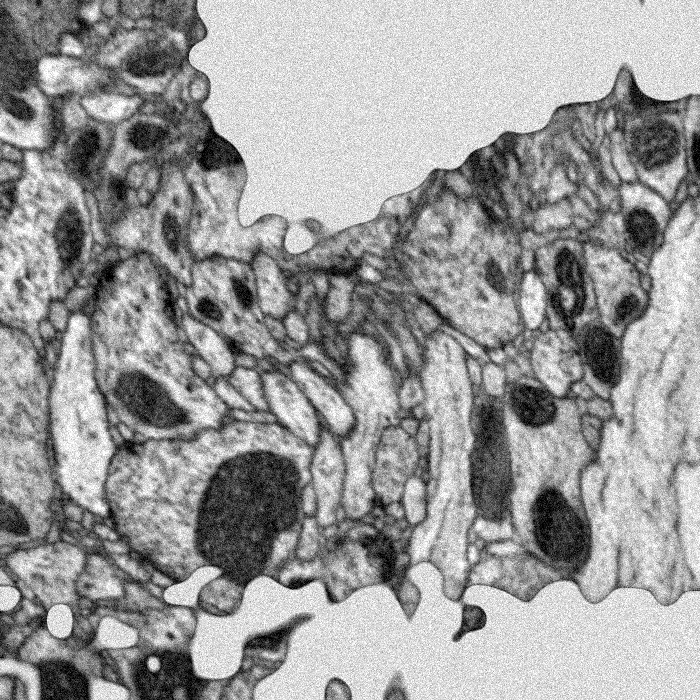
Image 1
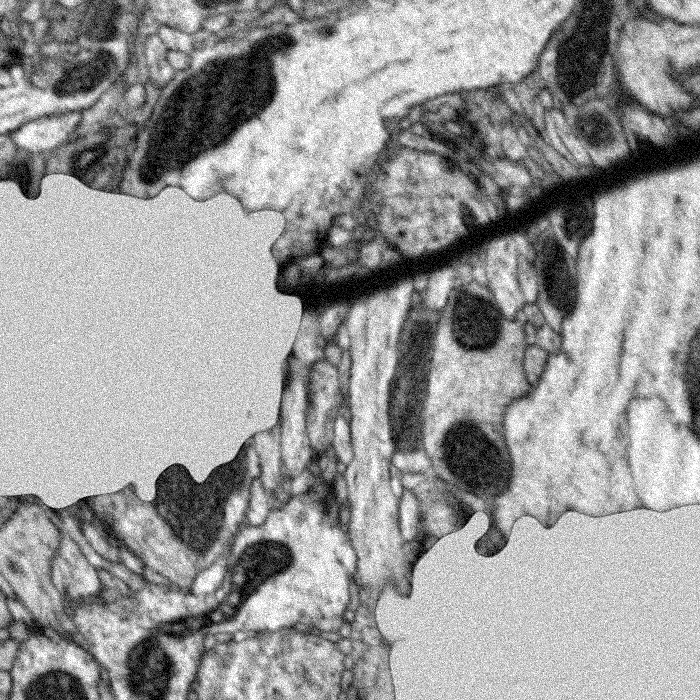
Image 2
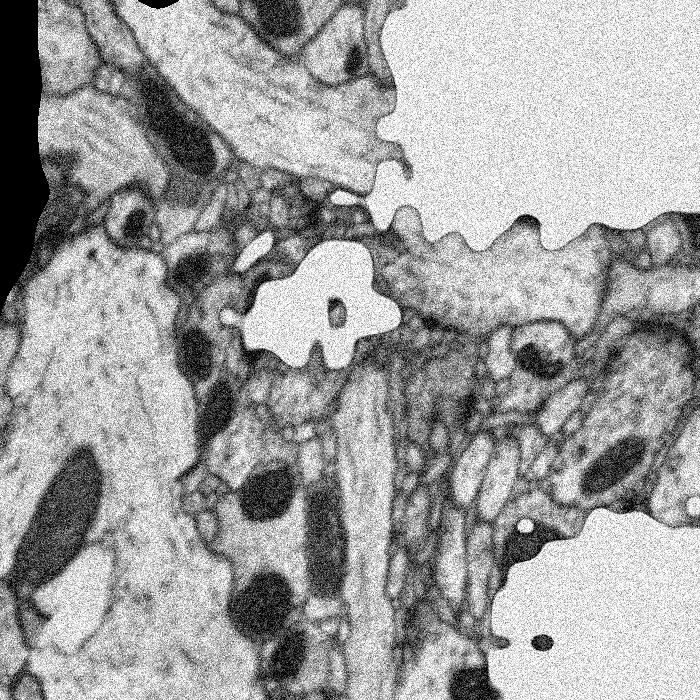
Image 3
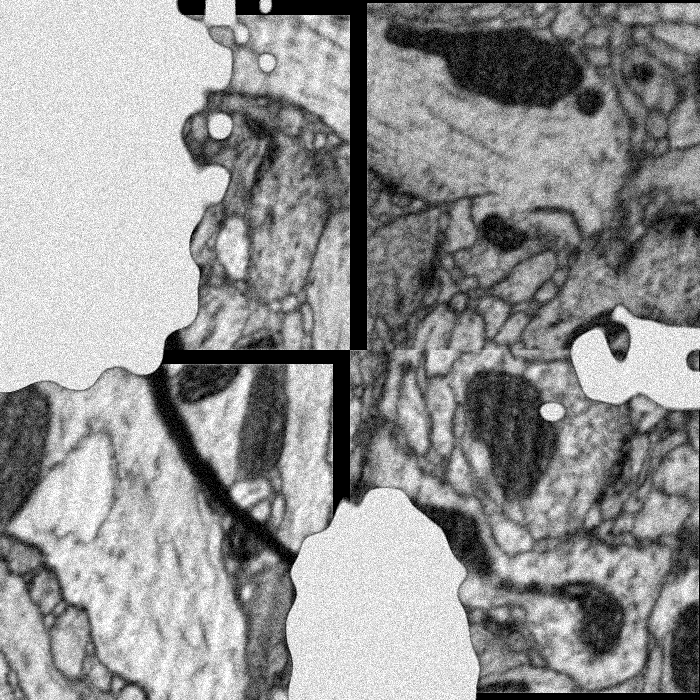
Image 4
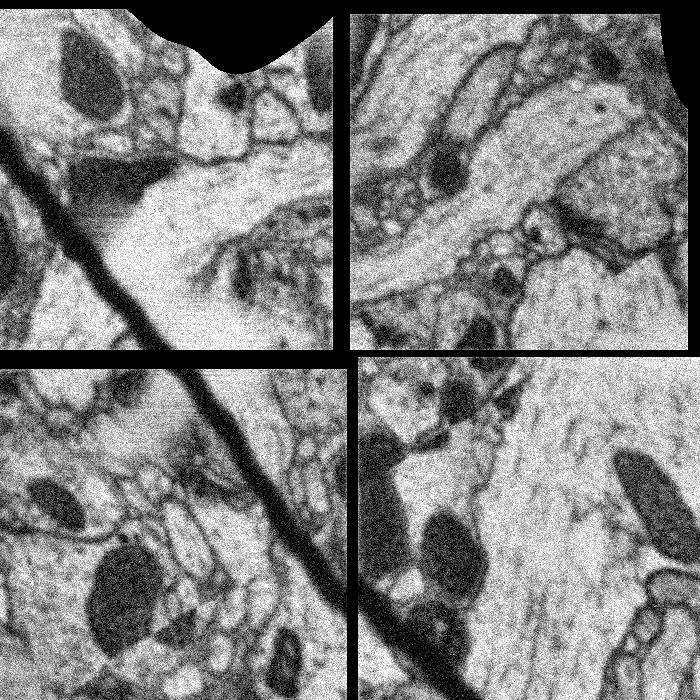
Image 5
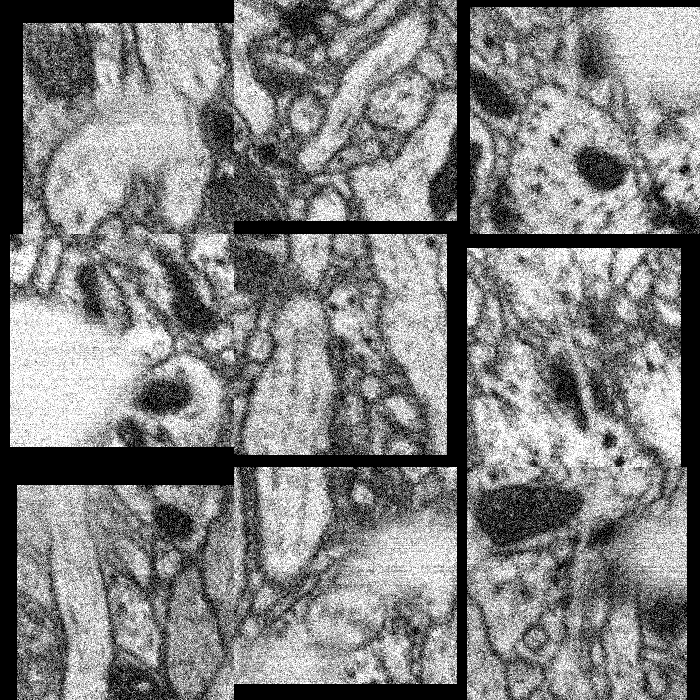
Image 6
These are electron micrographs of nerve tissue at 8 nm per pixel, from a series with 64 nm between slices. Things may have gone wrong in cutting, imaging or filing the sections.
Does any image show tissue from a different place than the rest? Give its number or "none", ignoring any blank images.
6

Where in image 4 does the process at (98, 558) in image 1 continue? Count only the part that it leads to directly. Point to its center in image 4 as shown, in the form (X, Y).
(661, 514)

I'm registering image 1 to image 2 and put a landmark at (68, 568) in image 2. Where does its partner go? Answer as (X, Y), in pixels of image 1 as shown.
(89, 579)

